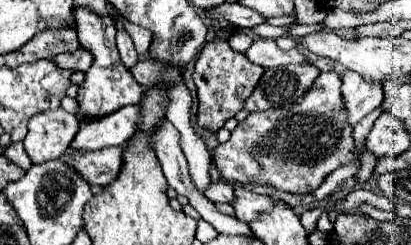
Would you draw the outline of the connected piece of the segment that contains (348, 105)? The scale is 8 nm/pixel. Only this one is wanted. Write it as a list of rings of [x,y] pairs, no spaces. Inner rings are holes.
[[[344,71],[342,75],[342,97],[350,125],[360,123],[362,117],[382,107],[384,103],[382,87],[376,87],[376,83],[366,83],[364,79],[360,79],[360,75],[352,71]]]

